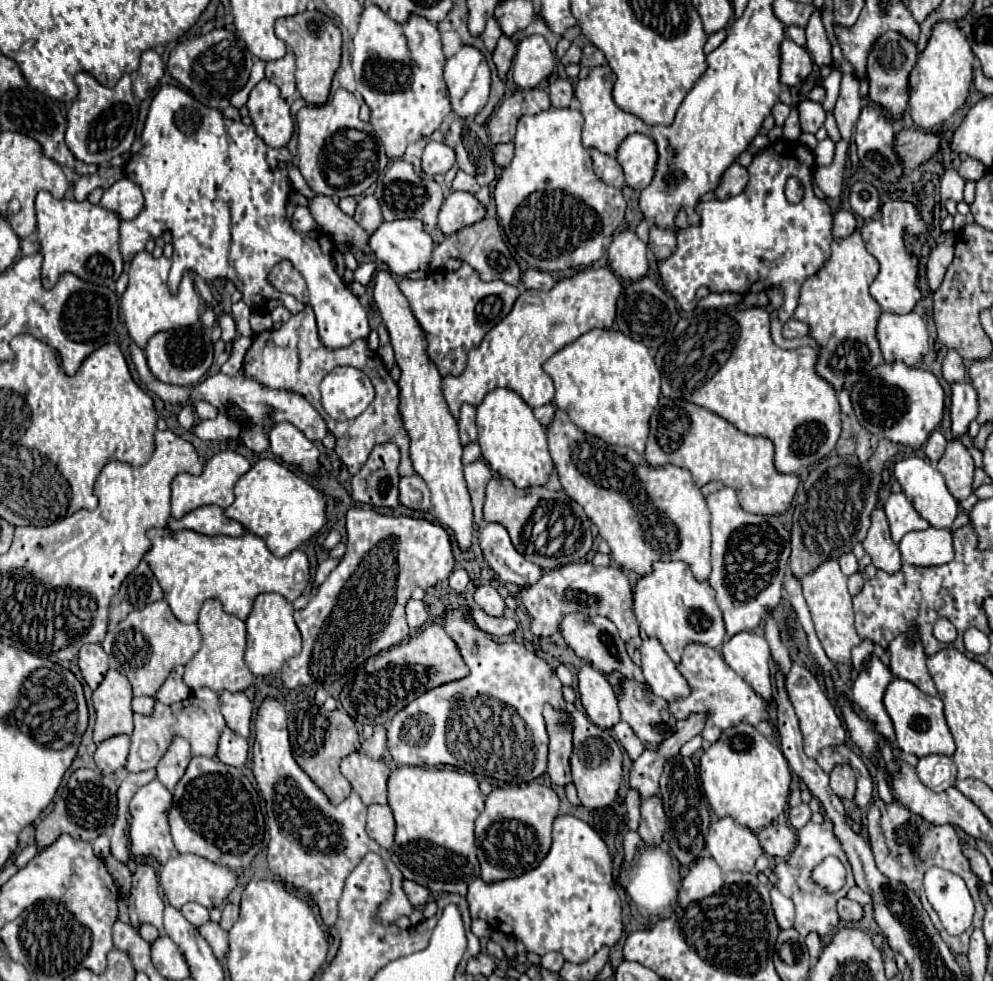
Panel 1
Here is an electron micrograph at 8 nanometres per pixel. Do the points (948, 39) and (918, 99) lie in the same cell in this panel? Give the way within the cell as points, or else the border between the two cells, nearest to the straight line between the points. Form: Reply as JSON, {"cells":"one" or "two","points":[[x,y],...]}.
{"cells":"one","points":[[940,78]]}

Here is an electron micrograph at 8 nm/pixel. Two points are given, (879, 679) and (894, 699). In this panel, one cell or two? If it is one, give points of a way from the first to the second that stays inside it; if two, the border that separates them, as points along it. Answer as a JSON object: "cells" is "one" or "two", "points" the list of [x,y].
{"cells":"two","points":[[894,678],[885,691],[883,703],[895,728],[898,751]]}

